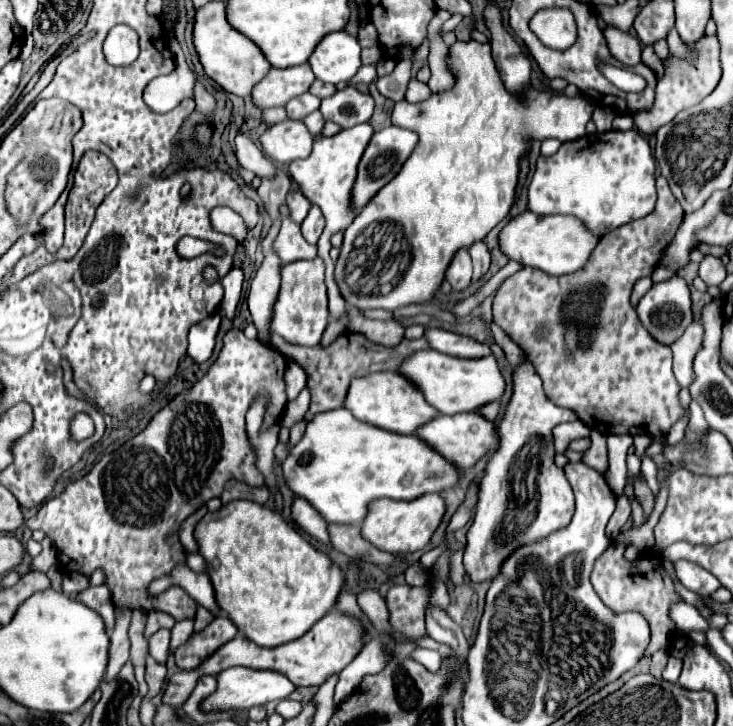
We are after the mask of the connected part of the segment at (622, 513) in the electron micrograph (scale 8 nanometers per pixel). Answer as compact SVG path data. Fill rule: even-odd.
M627 494L617 496L617 508L615 508L615 512L613 512L613 516L611 516L609 524L607 524L607 532L609 532L609 538L611 538L611 540L617 538L617 534L619 534L621 528L623 528L623 524L629 520L631 512L633 512L633 508L631 508L631 498L629 498Z

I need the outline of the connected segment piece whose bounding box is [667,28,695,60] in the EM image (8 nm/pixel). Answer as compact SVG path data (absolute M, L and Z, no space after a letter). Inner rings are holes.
M675 28L669 30L667 44L669 44L669 50L671 50L673 54L677 54L677 56L681 56L681 58L687 58L687 60L693 60L693 58L695 58L695 52L691 52L689 48L685 48L685 44L683 44L683 40L679 38L679 34L677 34Z

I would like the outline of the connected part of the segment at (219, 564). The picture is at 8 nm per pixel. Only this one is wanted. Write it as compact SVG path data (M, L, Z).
M233 500L217 512L207 512L197 524L199 554L207 562L207 576L215 590L219 610L257 646L275 648L303 636L319 618L323 618L337 602L339 590L345 584L343 572L327 554L315 550L299 532L287 524L279 512L269 510L251 500Z

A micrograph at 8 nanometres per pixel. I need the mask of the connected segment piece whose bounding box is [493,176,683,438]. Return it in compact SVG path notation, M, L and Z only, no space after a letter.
M663 176L657 178L657 196L655 210L649 216L605 234L585 268L563 276L549 276L537 268L521 268L501 284L493 302L493 320L527 352L543 380L545 396L557 406L573 410L591 430L597 428L605 434L645 434L659 438L683 414L677 398L679 384L671 370L671 348L657 344L645 332L641 320L637 320L637 312L629 304L633 284L643 276L651 276L683 220L683 208Z

